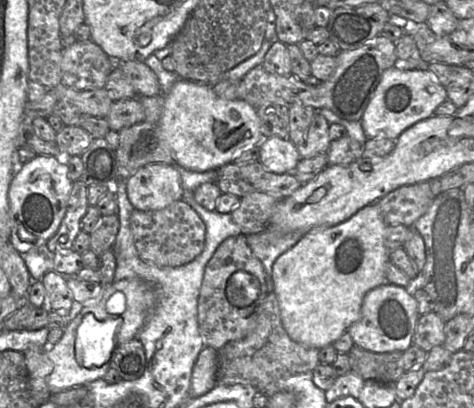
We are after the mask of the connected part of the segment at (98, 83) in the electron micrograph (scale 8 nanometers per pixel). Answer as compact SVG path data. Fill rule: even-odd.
M76 41L63 51L61 82L75 90L101 89L115 64L94 41Z

